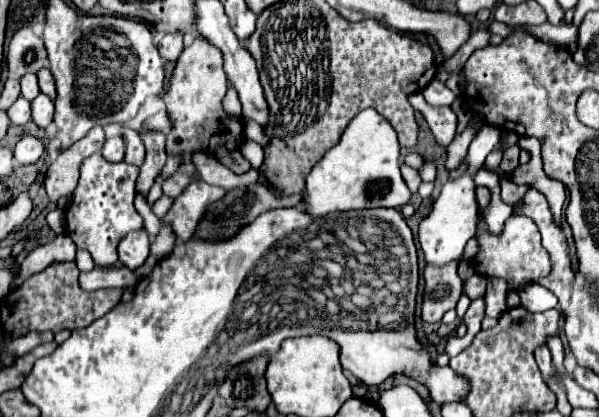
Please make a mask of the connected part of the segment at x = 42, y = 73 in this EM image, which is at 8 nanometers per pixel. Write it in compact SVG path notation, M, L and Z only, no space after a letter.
M42 68L36 72L38 76L38 86L40 86L40 92L50 96L52 100L56 98L56 84L54 84L54 78L52 78L52 72L48 68Z

